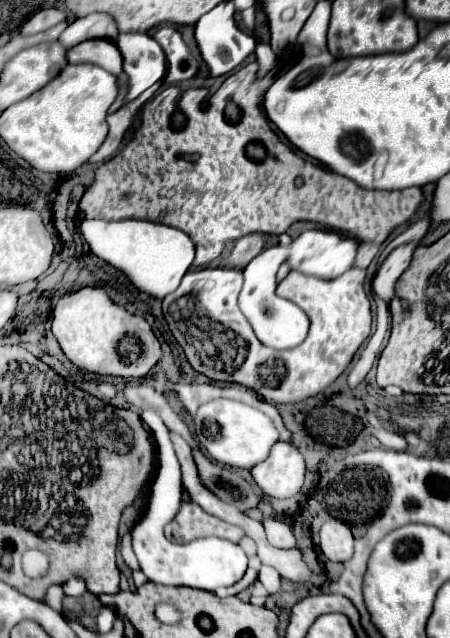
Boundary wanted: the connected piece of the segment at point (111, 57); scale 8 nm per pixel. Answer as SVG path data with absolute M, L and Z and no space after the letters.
M90 39L82 41L76 47L66 51L68 65L98 65L112 75L122 73L122 57L114 43L106 39Z

